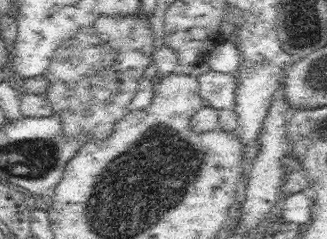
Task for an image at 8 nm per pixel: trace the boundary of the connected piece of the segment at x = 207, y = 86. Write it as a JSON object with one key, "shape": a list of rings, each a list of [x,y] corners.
{"shape":[[[211,70],[198,76],[204,103],[216,109],[234,107],[239,74],[240,70],[226,75]]]}

